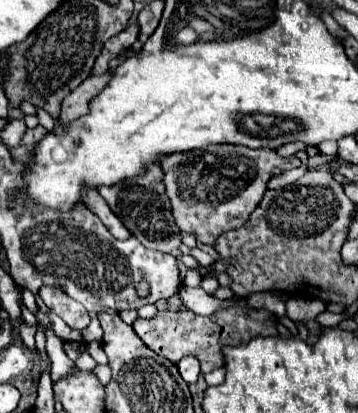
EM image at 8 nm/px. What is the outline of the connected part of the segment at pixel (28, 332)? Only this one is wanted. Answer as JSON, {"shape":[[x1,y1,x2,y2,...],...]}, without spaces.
{"shape":[[22,323,22,333,20,333,20,337,22,337,24,345,34,353,34,357,38,357,38,353,36,353,36,345,34,345,34,333,36,333,36,325,34,325,34,327,28,327,28,325]]}

